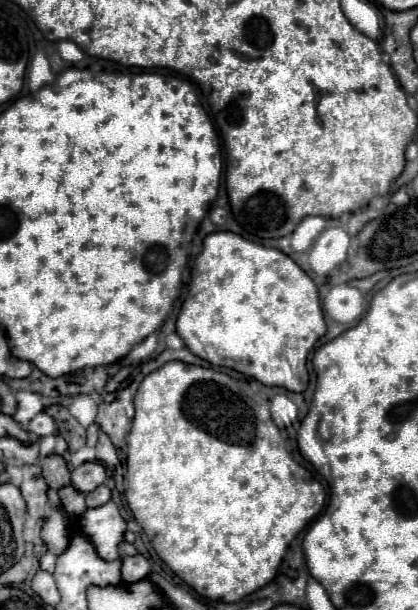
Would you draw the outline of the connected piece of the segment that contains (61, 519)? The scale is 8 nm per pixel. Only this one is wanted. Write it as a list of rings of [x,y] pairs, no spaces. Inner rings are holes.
[[[53,507],[53,513],[41,527],[41,539],[49,547],[53,555],[61,555],[69,545],[69,531],[65,527],[65,511],[63,507]]]

